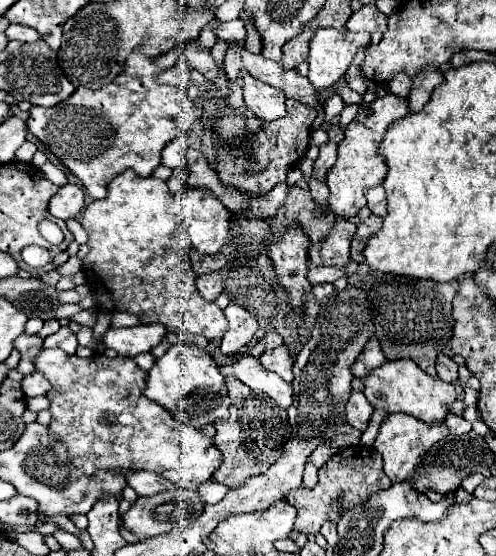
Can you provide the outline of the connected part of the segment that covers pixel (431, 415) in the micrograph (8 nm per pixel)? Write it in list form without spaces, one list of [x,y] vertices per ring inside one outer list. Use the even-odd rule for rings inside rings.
[[[408,358],[406,360],[392,360],[392,362],[386,360],[386,364],[370,370],[368,376],[362,378],[362,382],[364,382],[364,394],[374,408],[388,410],[388,412],[412,414],[414,418],[418,418],[426,424],[442,424],[448,414],[446,404],[456,400],[454,384],[448,384],[440,378],[428,376],[426,372],[422,372],[418,368],[418,364],[414,364]]]

